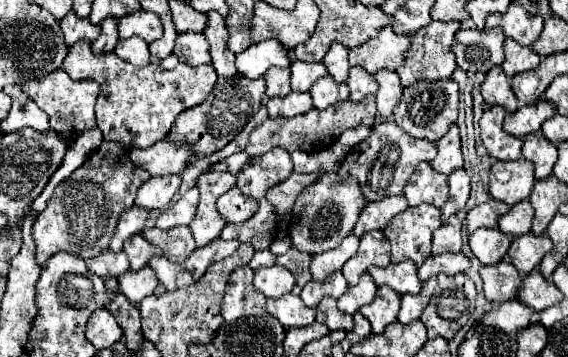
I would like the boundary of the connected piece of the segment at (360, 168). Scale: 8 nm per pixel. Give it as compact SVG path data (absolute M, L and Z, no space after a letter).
M388 120L374 126L374 134L366 138L366 142L360 142L358 146L354 146L354 150L346 156L346 162L342 164L342 170L338 174L342 178L356 176L362 186L362 194L368 200L382 200L392 194L402 194L414 168L420 162L432 162L432 158L436 158L434 142L412 138L400 126L396 126L394 120Z

